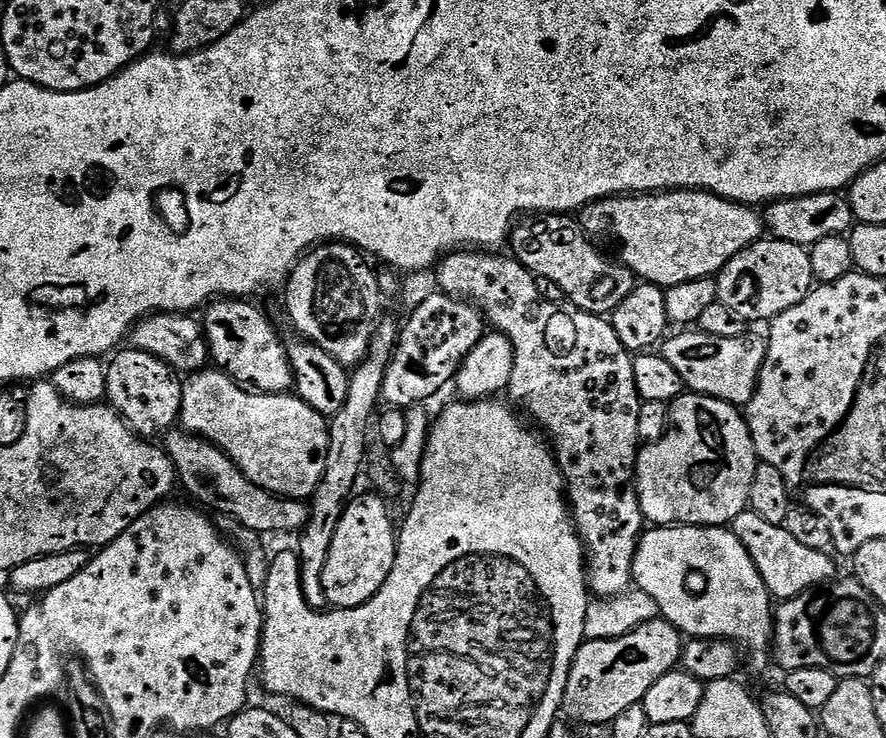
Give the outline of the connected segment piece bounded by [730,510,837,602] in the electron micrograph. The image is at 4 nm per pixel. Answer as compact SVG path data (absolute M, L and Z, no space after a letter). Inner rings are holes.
M745 510L738 514L730 528L740 539L742 546L746 546L750 558L754 558L768 591L777 601L783 602L800 596L803 592L815 590L837 575L836 564L828 557L830 555L827 551L802 545L788 532L787 527L766 522L766 518L762 518L757 512Z

